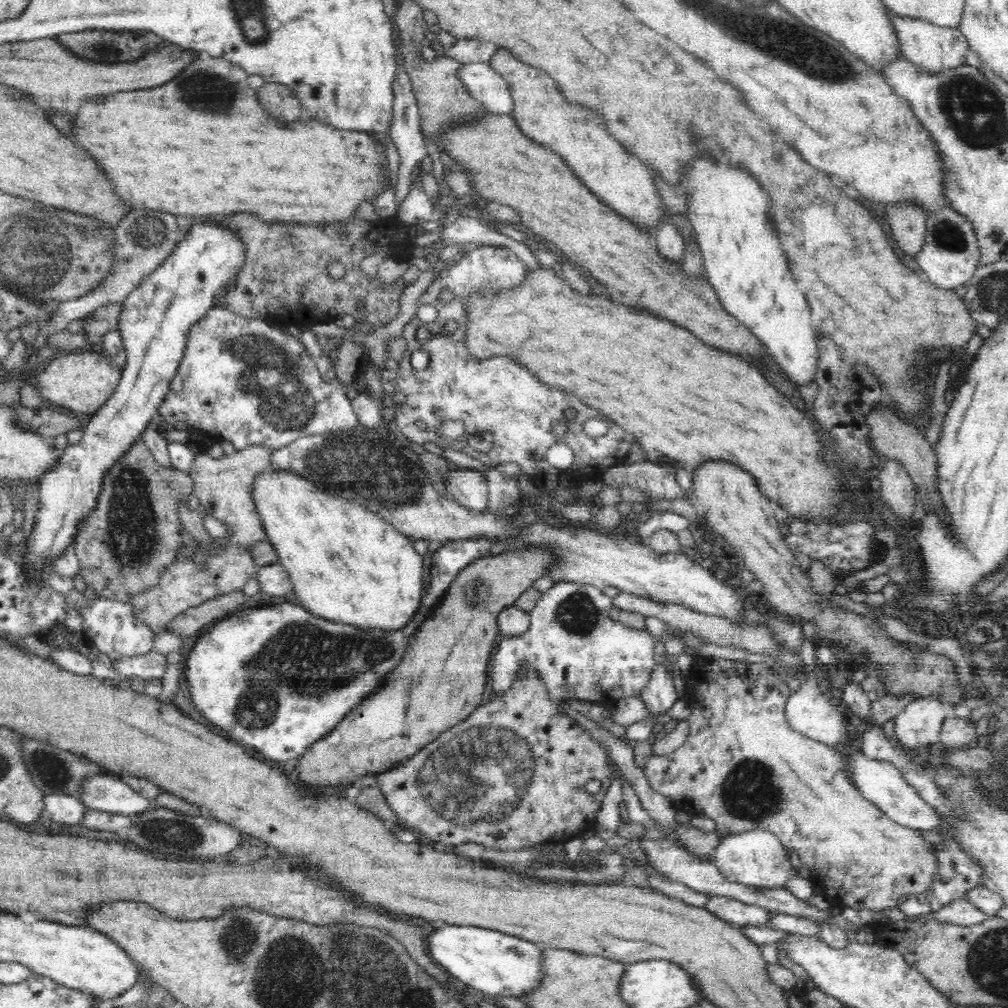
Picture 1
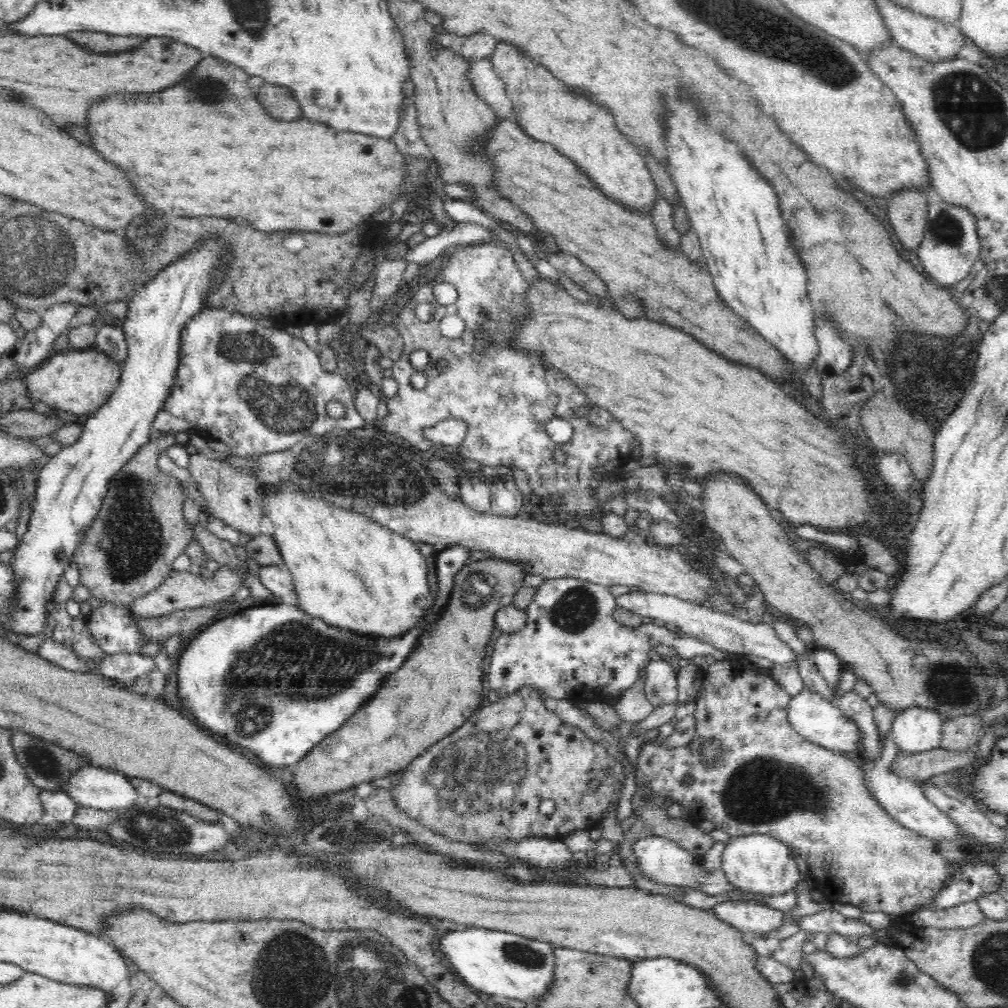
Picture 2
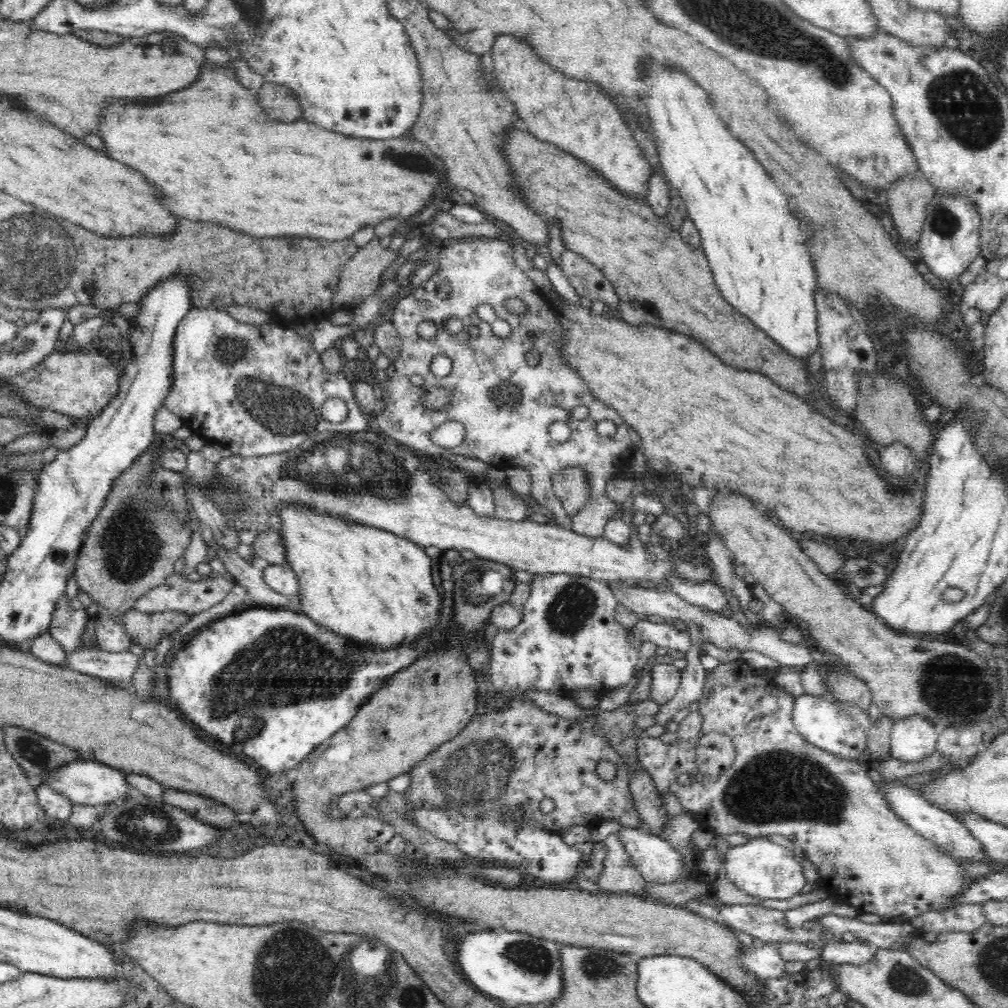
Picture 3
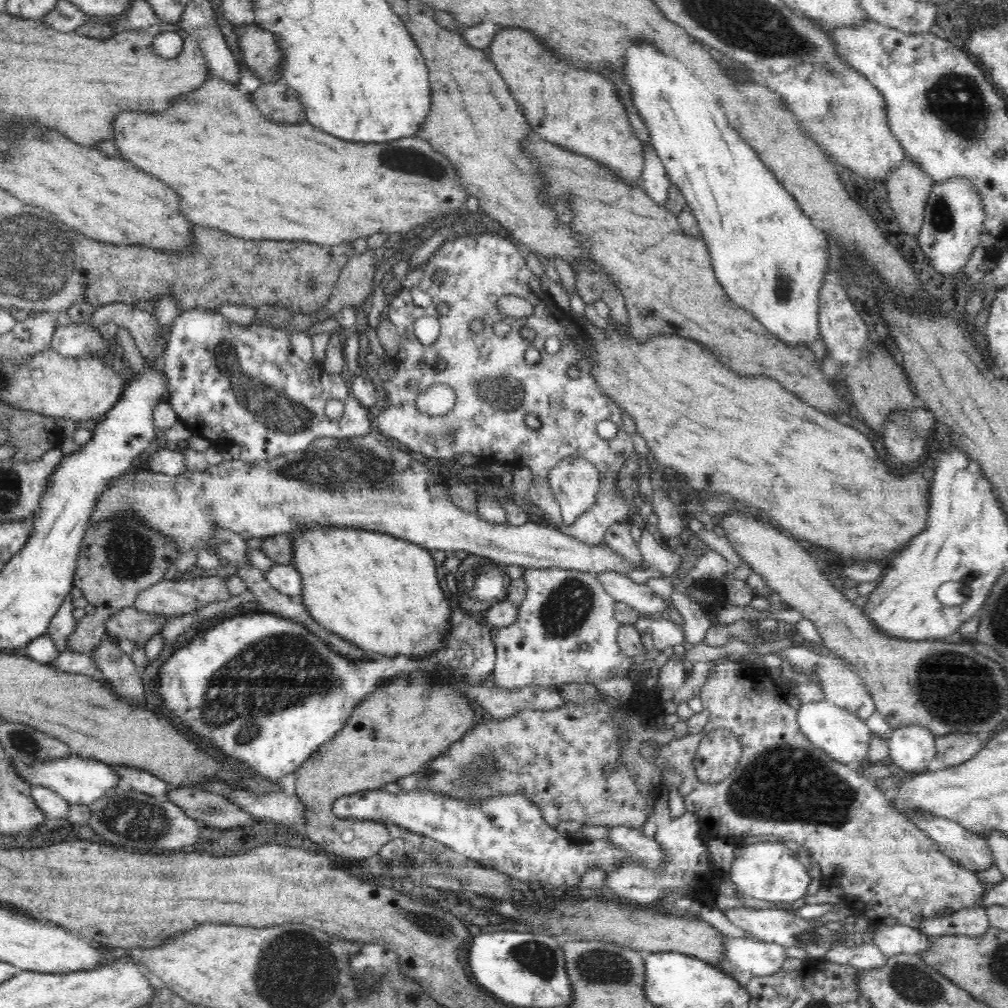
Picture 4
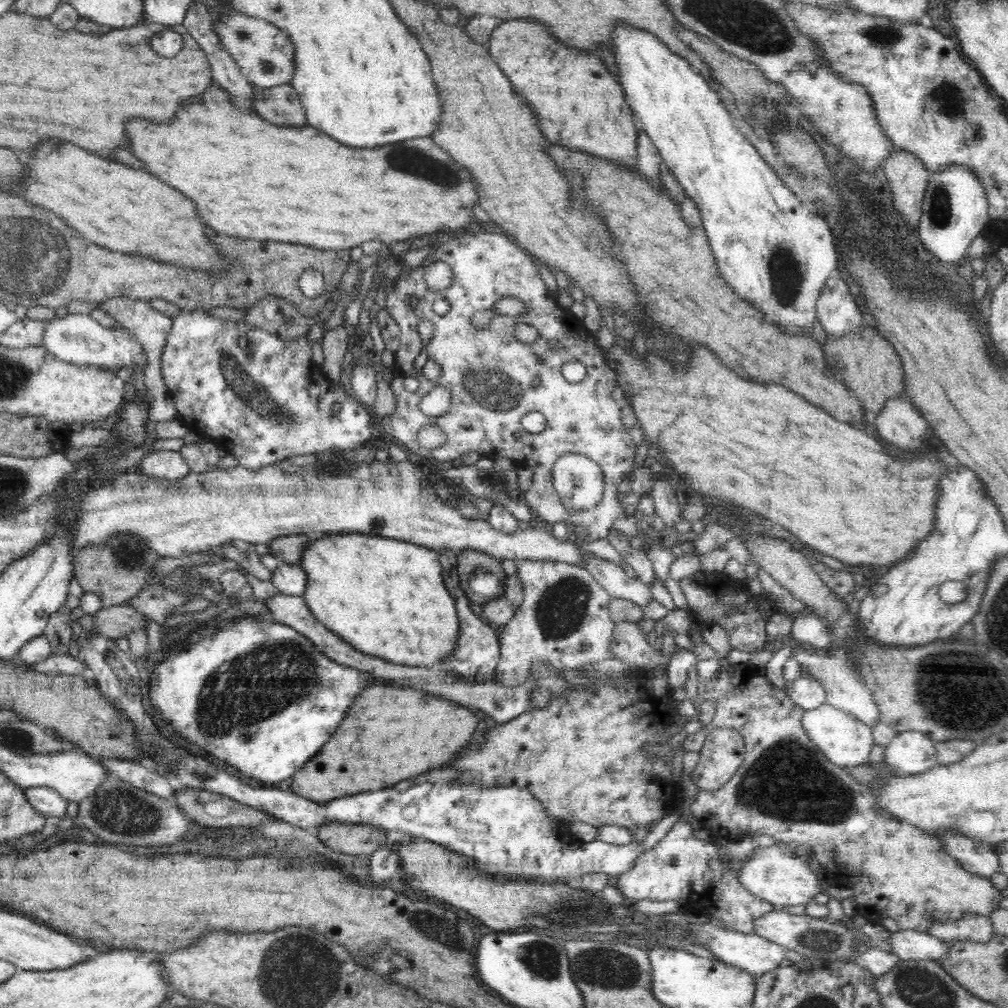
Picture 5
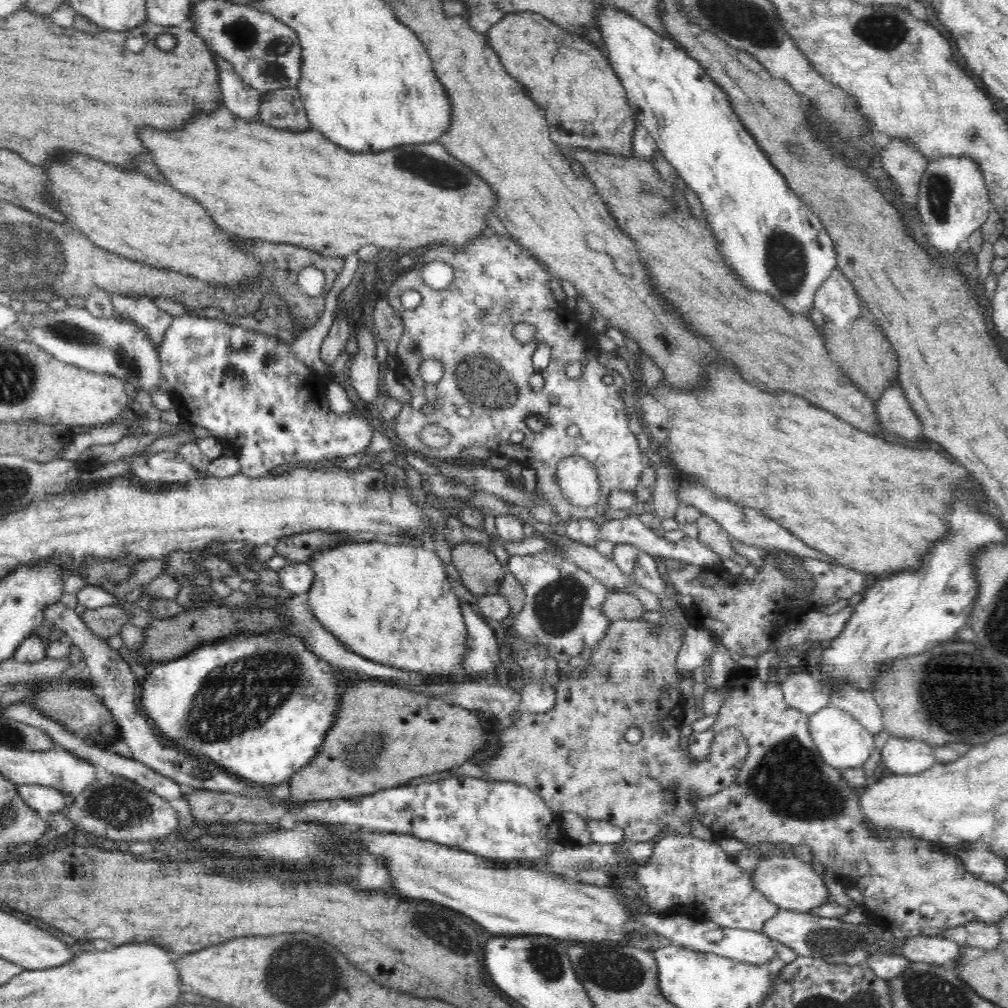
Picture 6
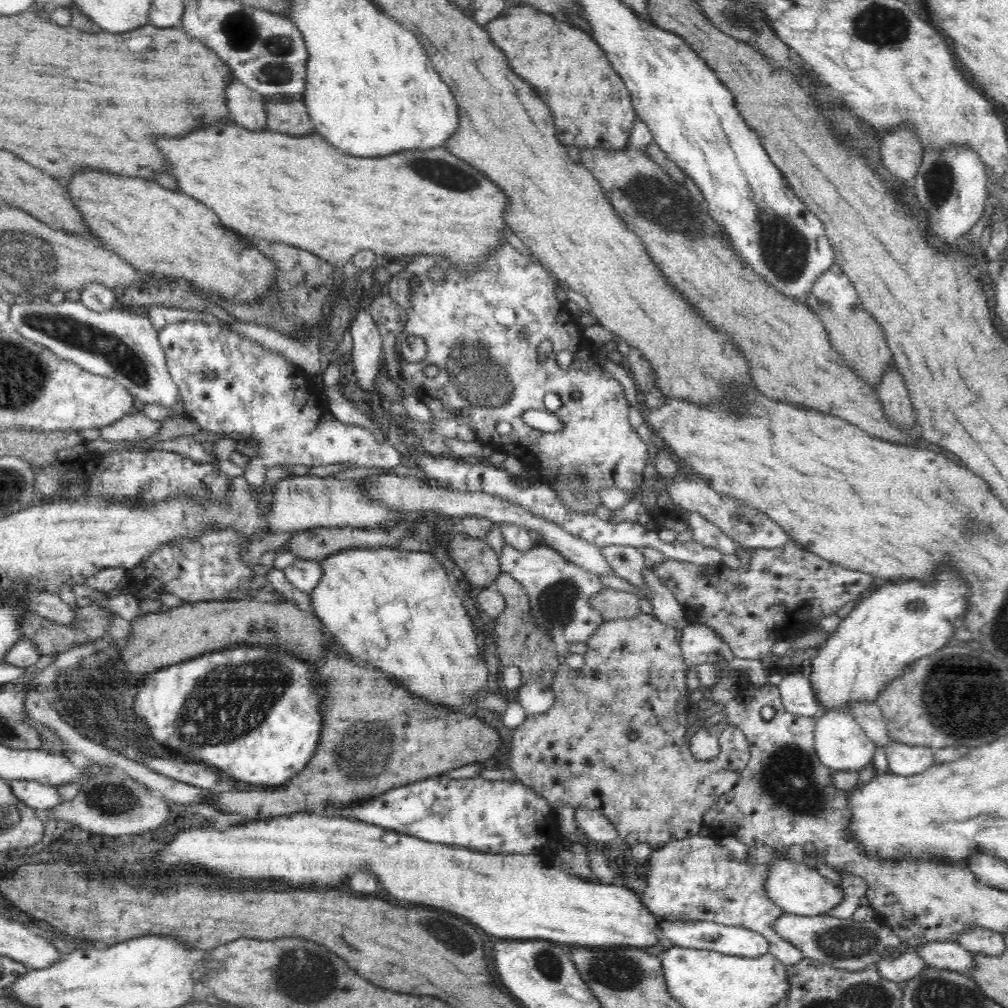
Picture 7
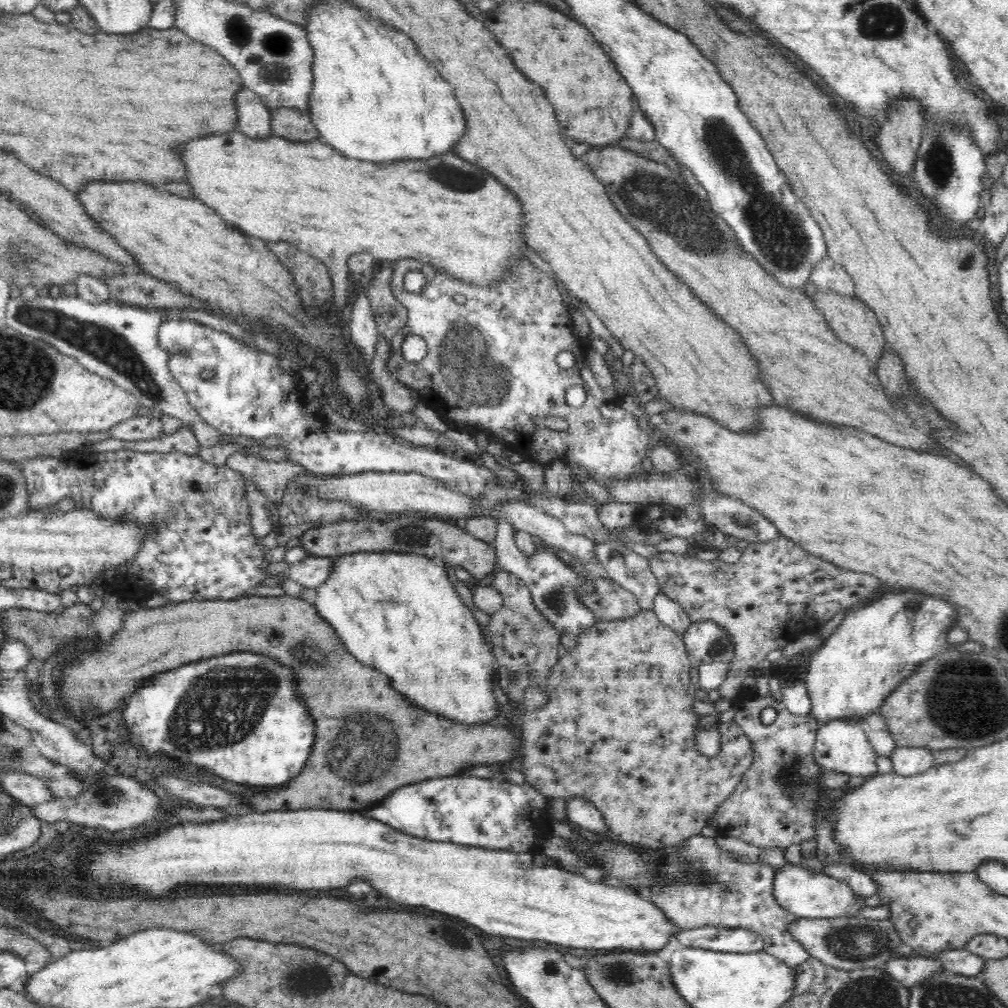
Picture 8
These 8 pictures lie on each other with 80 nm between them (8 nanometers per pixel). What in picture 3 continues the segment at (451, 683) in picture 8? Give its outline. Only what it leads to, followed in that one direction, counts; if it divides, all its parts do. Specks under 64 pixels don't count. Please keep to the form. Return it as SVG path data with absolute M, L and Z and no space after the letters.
M286 503L279 508L279 517L281 518L280 535L284 542L286 550L286 562L298 577L298 596L300 599L301 611L308 615L312 620L327 629L334 630L346 638L358 640L357 644L374 645L378 648L390 648L390 646L398 646L404 642L414 643L420 637L422 639L433 639L435 635L431 635L437 616L442 615L442 610L439 610L441 605L441 597L436 590L436 586L432 581L432 564L431 559L426 555L424 547L404 539L396 534L392 534L388 530L380 530L372 526L365 526L350 519L344 519L346 516L338 517L330 513L322 513L312 507L304 507L298 503Z

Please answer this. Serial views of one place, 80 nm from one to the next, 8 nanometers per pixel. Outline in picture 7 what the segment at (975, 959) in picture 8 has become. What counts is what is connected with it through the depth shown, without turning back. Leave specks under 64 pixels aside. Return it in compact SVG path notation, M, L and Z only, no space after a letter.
M927 942L908 948L910 953L917 954L928 967L934 969L964 973L974 964L973 953L958 942Z

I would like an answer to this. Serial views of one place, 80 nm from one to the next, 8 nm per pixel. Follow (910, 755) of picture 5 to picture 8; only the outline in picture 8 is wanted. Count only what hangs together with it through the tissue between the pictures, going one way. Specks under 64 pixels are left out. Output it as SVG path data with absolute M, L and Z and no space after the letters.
M896 747L889 756L893 771L900 775L917 775L936 767L933 751L922 747Z

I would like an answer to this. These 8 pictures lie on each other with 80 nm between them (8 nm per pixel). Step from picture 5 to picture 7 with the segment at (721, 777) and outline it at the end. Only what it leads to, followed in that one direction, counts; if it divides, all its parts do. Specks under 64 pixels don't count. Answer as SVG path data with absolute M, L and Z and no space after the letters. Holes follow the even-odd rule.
M640 613L632 618L616 619L605 621L598 628L594 636L586 640L586 653L584 654L585 664L578 670L571 669L564 664L558 666L554 681L550 687L554 689L554 704L548 712L542 714L527 715L525 720L516 728L512 729L511 750L506 760L498 766L498 770L512 770L516 775L516 781L530 787L534 792L544 797L551 808L560 806L571 806L572 808L587 808L588 810L599 811L606 817L618 831L618 841L626 842L634 846L640 842L646 842L653 850L673 840L698 835L703 824L703 814L715 802L722 798L722 794L728 794L741 778L741 772L747 767L751 759L751 750L748 739L741 728L728 724L718 737L719 754L711 759L697 759L690 750L690 743L686 740L688 728L688 711L692 707L689 700L690 693L686 689L686 670L688 666L684 663L681 653L681 629L664 624L652 615ZM628 732L637 732L639 737L631 741L628 739Z

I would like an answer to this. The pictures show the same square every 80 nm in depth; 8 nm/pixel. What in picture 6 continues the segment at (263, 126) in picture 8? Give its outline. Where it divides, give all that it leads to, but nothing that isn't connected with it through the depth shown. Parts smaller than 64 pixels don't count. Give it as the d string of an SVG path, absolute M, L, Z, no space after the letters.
M213 52L214 63L218 67L220 90L224 96L226 108L242 120L258 120L260 118L261 91L252 88L236 73L236 70L222 56Z

